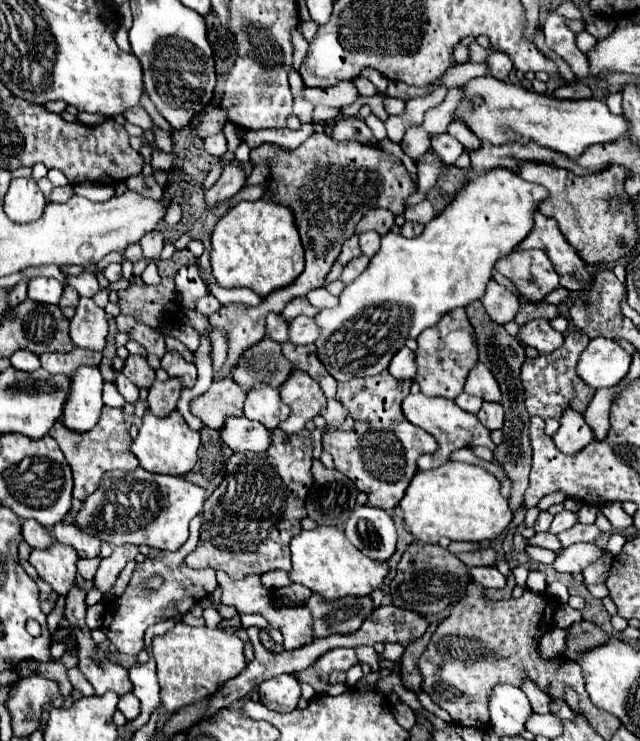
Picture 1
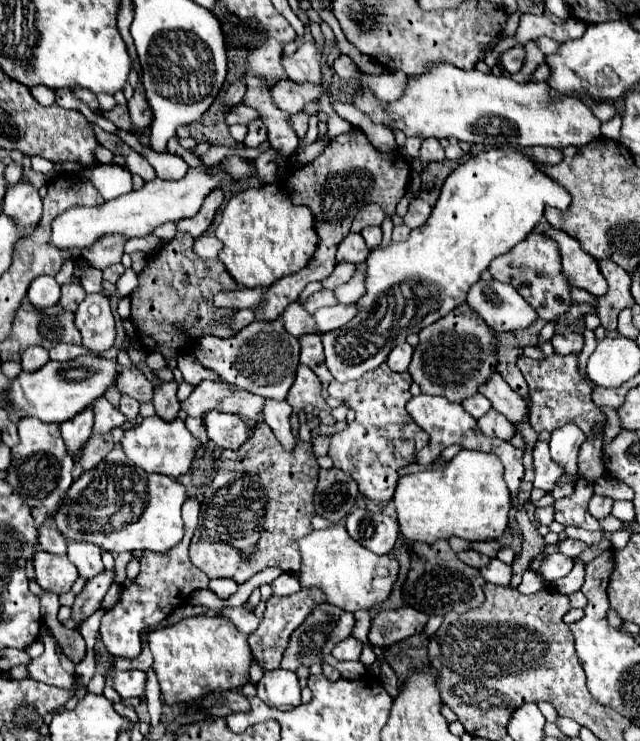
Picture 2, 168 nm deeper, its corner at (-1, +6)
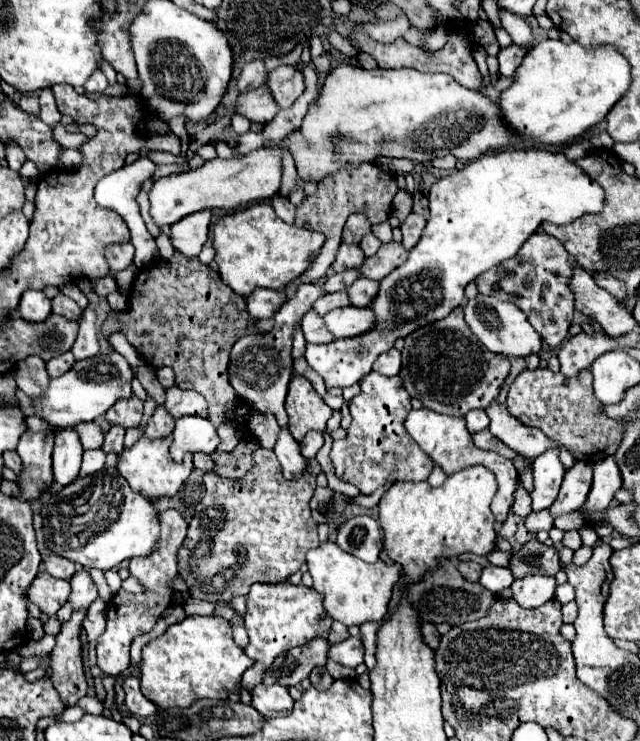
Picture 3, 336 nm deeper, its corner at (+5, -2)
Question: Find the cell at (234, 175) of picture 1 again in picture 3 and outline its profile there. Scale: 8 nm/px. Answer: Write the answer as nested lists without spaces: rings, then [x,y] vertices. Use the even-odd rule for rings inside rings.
[[[210,209],[188,215],[176,225],[172,225],[170,237],[174,249],[184,253],[186,257],[196,257],[208,239],[208,225],[210,225]]]

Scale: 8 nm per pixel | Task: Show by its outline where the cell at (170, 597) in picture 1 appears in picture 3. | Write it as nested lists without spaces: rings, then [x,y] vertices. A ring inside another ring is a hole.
[[[168,509],[160,513],[160,525],[162,525],[162,537],[156,551],[148,557],[136,557],[130,561],[130,575],[136,577],[142,585],[142,593],[124,593],[120,591],[106,613],[106,631],[100,635],[96,645],[98,655],[98,667],[104,671],[104,675],[120,675],[130,665],[130,643],[134,637],[148,633],[160,615],[166,611],[166,607],[172,603],[174,595],[174,579],[178,577],[178,549],[186,537],[188,523],[184,521],[182,513],[176,509]]]

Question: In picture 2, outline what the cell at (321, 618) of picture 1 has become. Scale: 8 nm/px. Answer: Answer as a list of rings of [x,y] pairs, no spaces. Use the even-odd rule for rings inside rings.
[[[328,603],[320,605],[318,609],[314,609],[314,613],[290,637],[290,643],[284,651],[280,667],[288,669],[288,671],[296,671],[300,665],[310,667],[312,663],[322,663],[322,657],[332,653],[334,645],[350,635],[352,627],[354,627],[354,615],[352,613],[346,613],[346,611],[342,611],[334,605],[328,605]]]

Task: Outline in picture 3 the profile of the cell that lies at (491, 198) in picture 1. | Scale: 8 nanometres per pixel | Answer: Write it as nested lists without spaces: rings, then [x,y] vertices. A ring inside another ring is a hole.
[[[512,149],[500,151],[496,155],[484,155],[482,159],[476,159],[466,167],[438,179],[430,189],[428,201],[430,217],[420,241],[410,249],[408,261],[380,281],[380,293],[372,299],[370,309],[376,315],[374,327],[356,337],[334,339],[322,345],[306,345],[304,359],[314,371],[324,377],[328,389],[344,389],[358,383],[366,373],[372,371],[376,357],[394,347],[396,339],[404,339],[416,329],[448,317],[456,307],[462,305],[464,287],[480,273],[514,257],[516,251],[524,245],[524,241],[532,233],[536,233],[542,221],[566,225],[582,217],[584,213],[600,213],[604,203],[604,191],[574,161],[566,159],[562,153],[550,153],[542,149]]]

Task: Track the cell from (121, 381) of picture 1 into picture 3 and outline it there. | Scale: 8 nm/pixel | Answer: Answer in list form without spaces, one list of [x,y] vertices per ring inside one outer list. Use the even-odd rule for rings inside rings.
[[[112,425],[110,427],[110,431],[106,433],[106,439],[104,439],[104,451],[108,453],[108,451],[116,451],[116,453],[120,453],[122,449],[124,449],[124,433],[126,433],[126,429],[122,427],[122,425]]]

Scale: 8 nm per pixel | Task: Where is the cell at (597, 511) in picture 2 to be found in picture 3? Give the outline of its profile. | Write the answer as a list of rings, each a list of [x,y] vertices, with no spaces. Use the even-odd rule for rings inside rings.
[[[614,457],[596,461],[592,467],[594,467],[594,483],[592,483],[586,503],[580,509],[586,523],[594,523],[594,519],[592,519],[594,513],[604,513],[604,509],[608,509],[614,493],[622,487],[620,469],[618,469]]]

